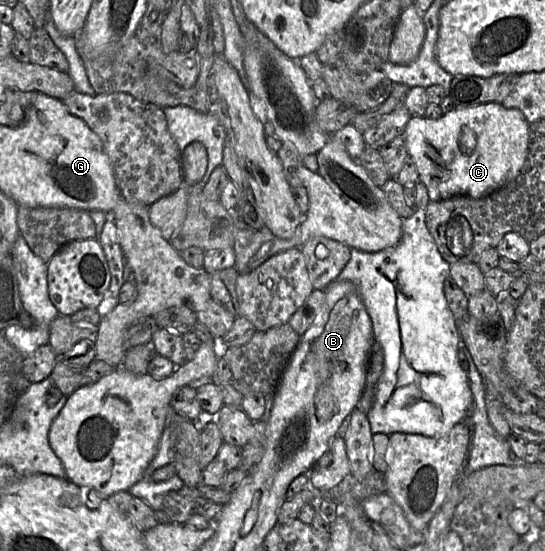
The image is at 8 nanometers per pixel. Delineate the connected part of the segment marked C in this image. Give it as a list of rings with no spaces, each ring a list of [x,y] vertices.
[[[485,103],[456,108],[436,120],[412,116],[404,138],[431,201],[458,195],[479,199],[508,185],[519,174],[528,153],[529,125],[521,110]]]

